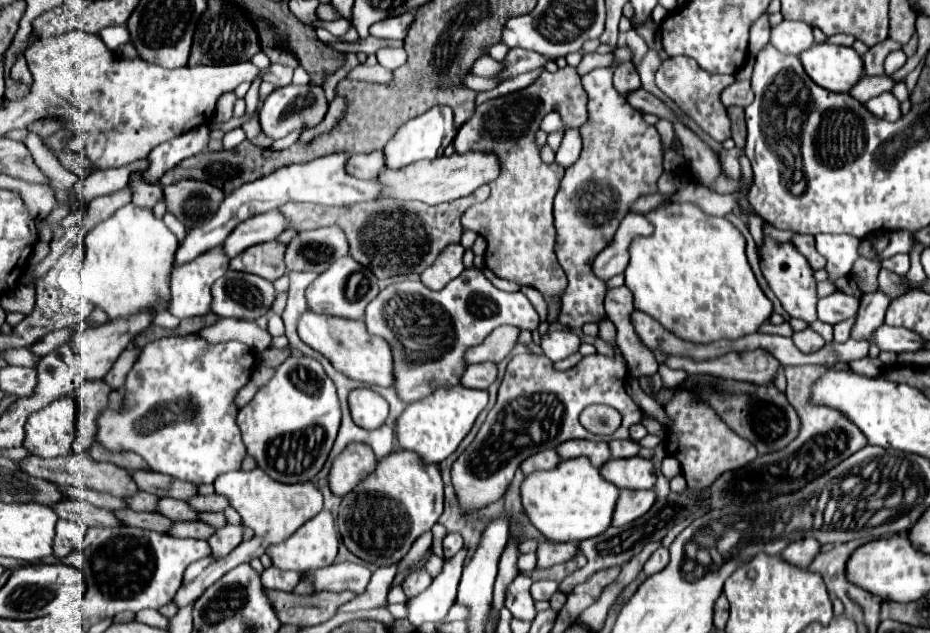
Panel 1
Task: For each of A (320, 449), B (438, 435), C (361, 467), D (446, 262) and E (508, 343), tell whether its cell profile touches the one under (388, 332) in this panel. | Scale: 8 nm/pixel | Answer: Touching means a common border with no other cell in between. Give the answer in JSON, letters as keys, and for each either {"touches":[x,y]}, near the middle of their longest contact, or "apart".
{"A":"apart","B":{"touches":[433,390]},"C":"apart","D":{"touches":[444,286]},"E":{"touches":[487,337]}}

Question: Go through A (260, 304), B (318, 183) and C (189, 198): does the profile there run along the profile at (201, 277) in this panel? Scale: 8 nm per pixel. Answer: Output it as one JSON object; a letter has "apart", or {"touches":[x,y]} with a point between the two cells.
{"A":{"touches":[211,287]},"B":{"touches":[198,254]},"C":"apart"}

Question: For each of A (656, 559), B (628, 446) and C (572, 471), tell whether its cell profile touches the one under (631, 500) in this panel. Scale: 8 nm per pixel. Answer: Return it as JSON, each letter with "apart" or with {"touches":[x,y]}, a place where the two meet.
{"A":"apart","B":"apart","C":{"touches":[614,508]}}

